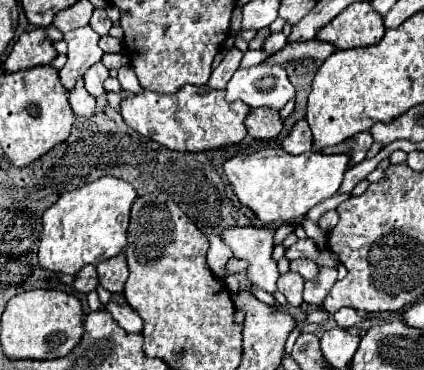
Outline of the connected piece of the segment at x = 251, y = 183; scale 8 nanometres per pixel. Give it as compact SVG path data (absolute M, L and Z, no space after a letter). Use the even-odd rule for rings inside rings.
M263 148L253 154L237 154L223 164L223 172L233 186L239 202L255 212L263 224L295 222L293 216L307 216L307 212L331 198L343 180L349 158L343 154L327 156L321 152L305 152L299 156L287 154L283 148Z

